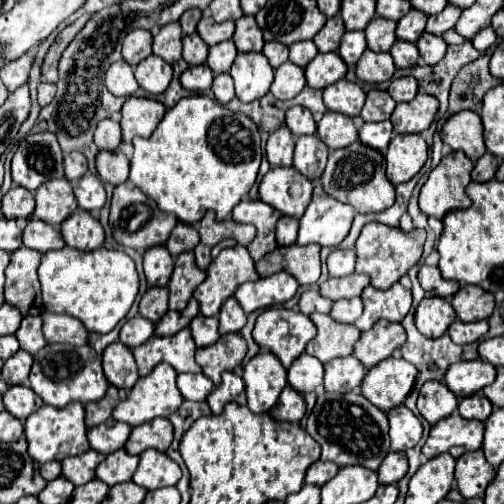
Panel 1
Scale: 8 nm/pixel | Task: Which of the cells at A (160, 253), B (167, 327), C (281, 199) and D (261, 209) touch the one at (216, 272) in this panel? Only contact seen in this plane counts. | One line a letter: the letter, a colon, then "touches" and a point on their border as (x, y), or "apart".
A: apart
B: touches (198, 304)
C: apart
D: touches (250, 255)

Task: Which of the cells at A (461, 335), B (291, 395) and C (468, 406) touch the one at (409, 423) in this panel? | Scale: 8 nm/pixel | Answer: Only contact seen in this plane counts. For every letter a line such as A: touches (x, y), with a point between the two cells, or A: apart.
A: apart
B: apart
C: apart

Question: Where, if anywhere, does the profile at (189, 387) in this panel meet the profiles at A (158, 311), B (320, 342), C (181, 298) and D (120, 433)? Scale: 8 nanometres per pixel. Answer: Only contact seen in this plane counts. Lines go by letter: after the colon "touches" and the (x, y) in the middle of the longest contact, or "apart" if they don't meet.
A: apart
B: apart
C: apart
D: apart

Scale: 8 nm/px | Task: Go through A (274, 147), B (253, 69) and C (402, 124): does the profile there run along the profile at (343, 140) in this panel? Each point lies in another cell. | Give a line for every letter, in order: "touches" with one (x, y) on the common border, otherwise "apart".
A: apart
B: apart
C: apart

